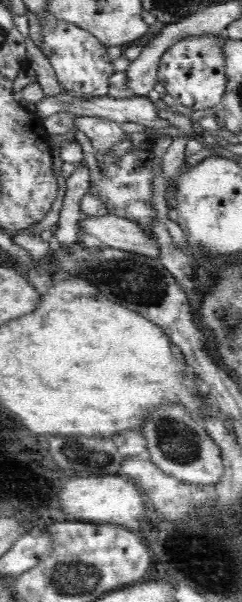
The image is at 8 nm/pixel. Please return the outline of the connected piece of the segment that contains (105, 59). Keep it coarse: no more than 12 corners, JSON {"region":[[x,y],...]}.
{"region":[[40,23],[67,93],[108,96],[114,59],[90,31]]}

